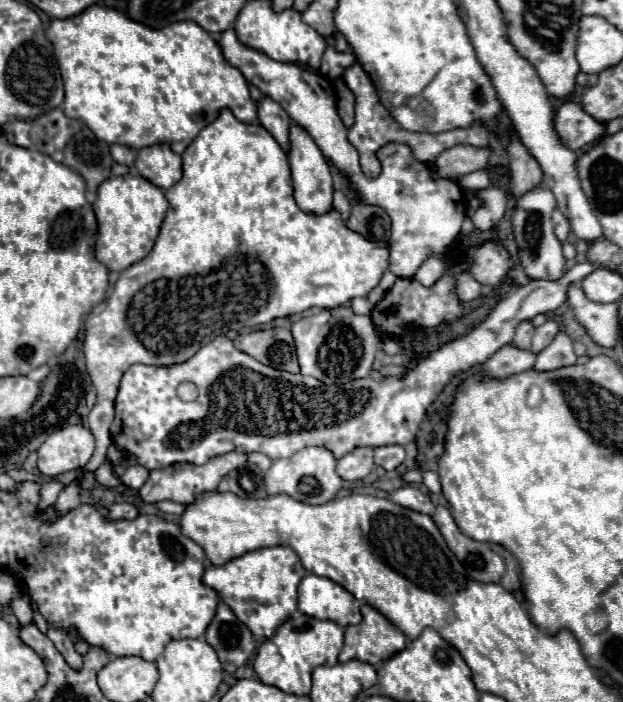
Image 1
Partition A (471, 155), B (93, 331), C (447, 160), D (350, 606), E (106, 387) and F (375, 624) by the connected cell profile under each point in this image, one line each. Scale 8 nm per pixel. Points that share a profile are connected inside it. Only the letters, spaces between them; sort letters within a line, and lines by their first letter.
A C
B E
D
F

